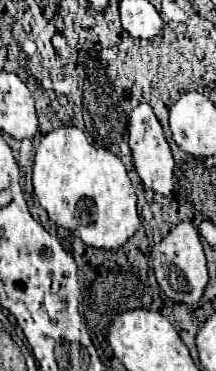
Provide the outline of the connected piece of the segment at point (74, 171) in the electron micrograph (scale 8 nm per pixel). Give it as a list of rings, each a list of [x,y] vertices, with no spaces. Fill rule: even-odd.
[[[74,125],[58,127],[42,137],[34,157],[32,181],[34,195],[48,217],[82,237],[90,247],[118,249],[140,227],[136,193],[124,163],[108,149],[98,147],[90,135]]]

